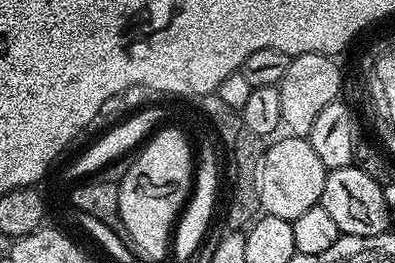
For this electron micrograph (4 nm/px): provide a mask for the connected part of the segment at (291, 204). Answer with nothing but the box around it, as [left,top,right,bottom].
[261,137,328,223]

